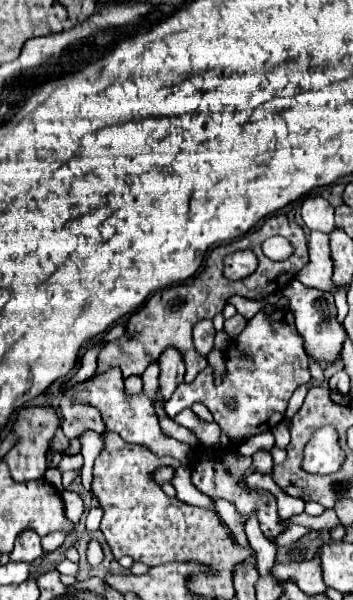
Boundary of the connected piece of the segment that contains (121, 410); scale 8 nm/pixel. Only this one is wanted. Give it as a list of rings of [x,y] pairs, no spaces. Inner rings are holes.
[[[111,368],[107,374],[101,376],[93,376],[91,380],[73,386],[71,390],[65,392],[65,396],[75,396],[75,398],[83,398],[89,400],[95,408],[101,408],[101,414],[105,414],[105,426],[107,432],[117,432],[125,442],[135,442],[135,444],[145,444],[147,448],[151,448],[153,454],[157,456],[173,456],[177,460],[181,460],[183,466],[189,466],[191,456],[193,456],[193,448],[189,444],[177,442],[173,438],[163,436],[157,414],[153,410],[153,402],[145,396],[127,396],[125,394],[125,386],[123,386],[123,376],[119,368]]]

